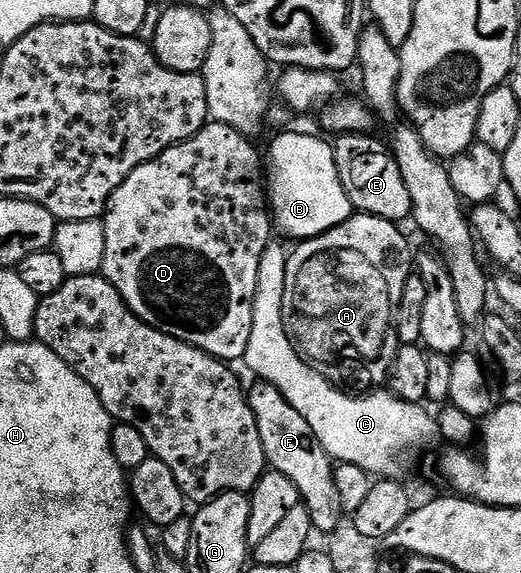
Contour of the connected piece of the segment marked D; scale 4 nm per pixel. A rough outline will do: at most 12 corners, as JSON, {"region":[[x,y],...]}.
{"region":[[207,121],[108,200],[102,277],[245,359],[264,158]]}

